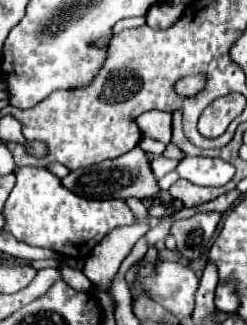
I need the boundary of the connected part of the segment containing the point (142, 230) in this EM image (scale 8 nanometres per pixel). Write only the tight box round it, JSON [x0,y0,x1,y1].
[85,221,150,290]

